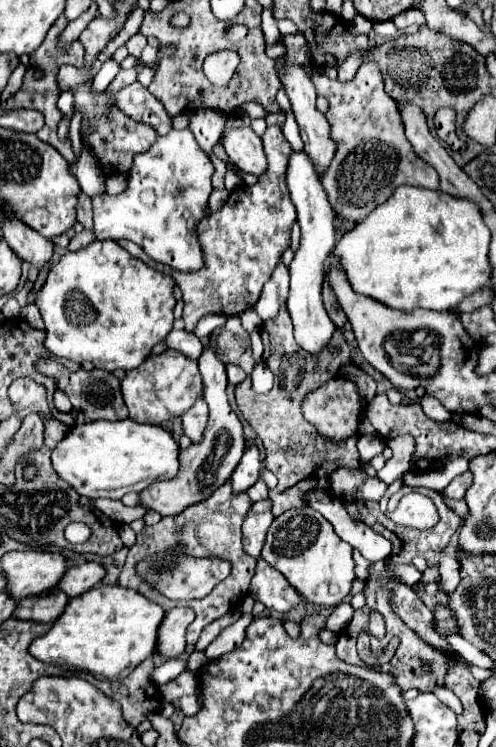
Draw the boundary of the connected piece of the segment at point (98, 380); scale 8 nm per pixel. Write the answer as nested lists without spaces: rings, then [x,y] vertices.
[[[38,359],[38,363],[34,367],[42,375],[54,379],[56,389],[66,393],[68,399],[72,401],[72,407],[78,413],[82,413],[88,421],[100,421],[100,419],[122,421],[122,419],[128,419],[128,409],[126,409],[122,393],[120,393],[120,381],[112,371],[106,371],[106,369],[86,371],[84,367],[80,367],[76,371],[68,371],[64,365],[60,365],[58,361],[52,361],[52,359]]]

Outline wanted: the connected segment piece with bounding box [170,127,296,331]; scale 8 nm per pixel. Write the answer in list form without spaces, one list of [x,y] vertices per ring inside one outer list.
[[[268,127],[262,141],[268,169],[262,177],[258,177],[256,185],[236,189],[220,211],[210,213],[196,227],[200,247],[204,251],[204,267],[196,273],[170,269],[170,275],[184,293],[186,331],[192,331],[202,315],[220,313],[230,317],[252,309],[282,253],[290,247],[290,231],[296,221],[296,209],[286,187],[286,167],[292,147],[284,139],[280,127]]]

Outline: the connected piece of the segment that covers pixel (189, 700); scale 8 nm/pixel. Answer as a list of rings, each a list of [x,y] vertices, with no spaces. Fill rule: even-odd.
[[[199,695],[184,696],[180,699],[179,708],[185,716],[193,716],[203,706],[203,699]]]

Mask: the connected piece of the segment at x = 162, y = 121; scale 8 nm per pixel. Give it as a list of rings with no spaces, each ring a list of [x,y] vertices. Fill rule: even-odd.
[[[138,81],[114,93],[114,101],[128,117],[148,123],[158,131],[158,135],[166,135],[172,129],[170,115],[166,113],[162,103],[154,99],[154,95],[150,95],[150,91],[144,89]]]

